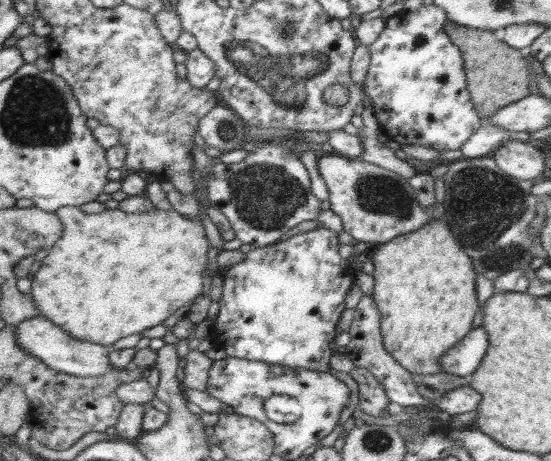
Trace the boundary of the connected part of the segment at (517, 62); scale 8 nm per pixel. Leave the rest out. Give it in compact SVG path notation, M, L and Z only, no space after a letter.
M447 21L442 29L462 52L467 88L474 108L482 120L495 116L499 108L505 108L531 94L528 89L530 70L528 61L523 57L524 51L499 40L492 30L466 27L453 21Z

